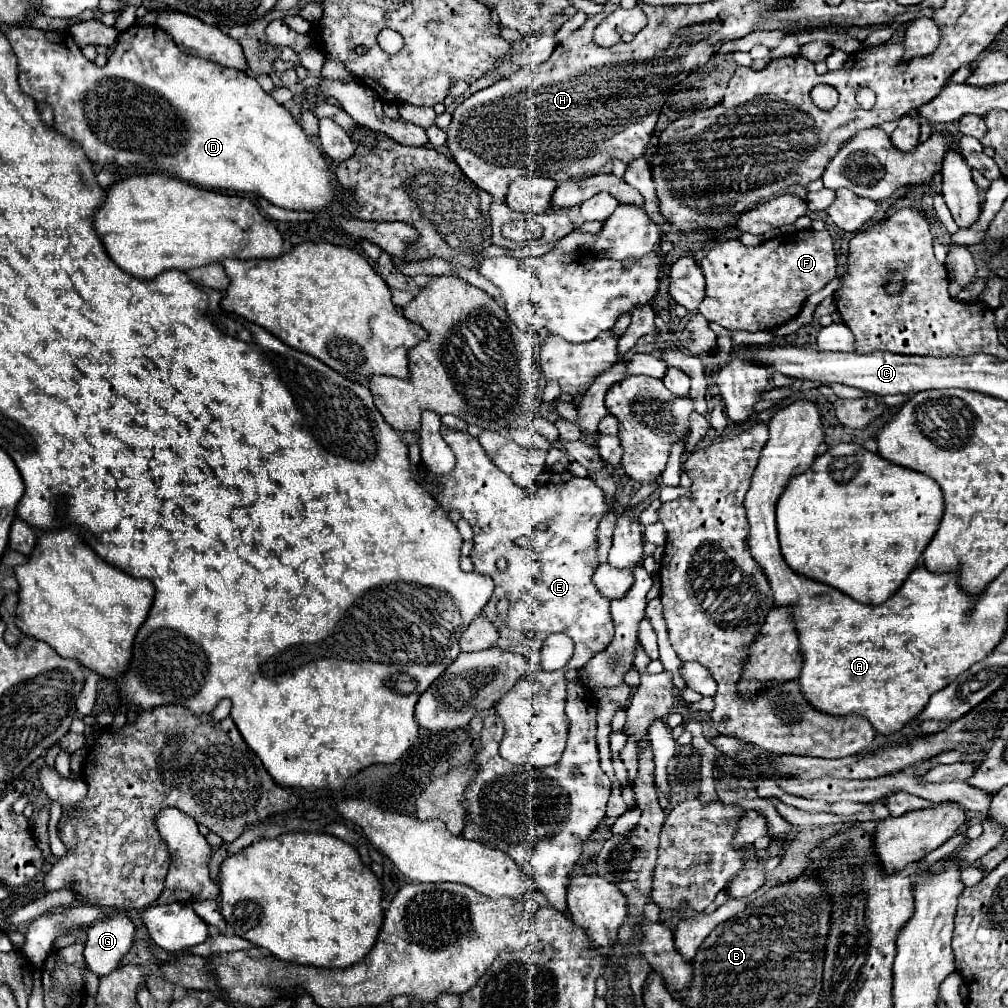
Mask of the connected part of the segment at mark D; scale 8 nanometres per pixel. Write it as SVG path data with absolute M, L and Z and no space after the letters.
M12 25L6 31L6 39L10 41L14 55L18 57L20 91L30 95L36 103L50 105L52 111L54 111L54 129L60 135L64 135L68 141L80 145L84 149L86 157L92 163L104 163L104 165L114 163L114 165L120 165L120 167L140 165L140 167L160 171L160 173L168 173L168 175L174 175L178 179L184 179L188 183L208 187L208 189L258 193L258 195L266 197L270 203L274 203L278 207L284 207L284 209L294 209L294 211L320 211L334 199L334 185L332 185L334 173L326 165L326 159L324 159L320 147L316 143L312 143L312 139L302 131L302 127L290 115L290 111L286 111L266 91L262 91L262 87L258 85L258 81L252 75L248 75L244 71L230 69L230 67L222 67L214 61L208 61L208 59L202 59L202 57L192 57L192 55L180 51L178 45L174 43L174 39L166 31L158 29L156 25L150 25L150 27L132 25L130 29L122 31L120 37L118 37L118 45L112 51L112 55L108 57L108 63L104 67L98 67L94 61L88 61L82 55L82 49L74 43L74 39L68 31L42 31L42 29L34 29L34 27L26 27L26 25Z

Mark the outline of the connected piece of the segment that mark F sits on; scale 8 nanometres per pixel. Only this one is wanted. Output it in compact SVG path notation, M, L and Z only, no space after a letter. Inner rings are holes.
M794 231L768 239L756 247L746 247L740 239L716 243L700 261L706 277L706 297L698 311L726 329L772 331L786 321L792 321L804 301L824 289L838 271L838 253L830 233L824 231Z

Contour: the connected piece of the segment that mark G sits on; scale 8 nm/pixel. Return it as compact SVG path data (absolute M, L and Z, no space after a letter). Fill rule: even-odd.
M112 911L86 931L84 959L92 973L104 977L112 973L134 943L134 923L126 911Z

